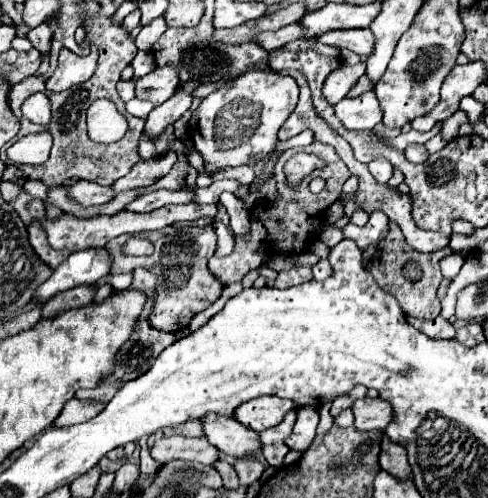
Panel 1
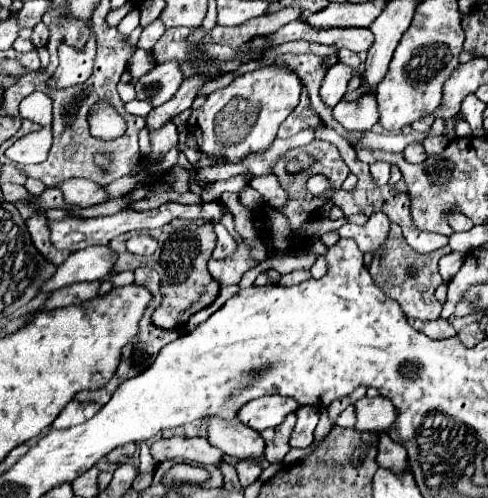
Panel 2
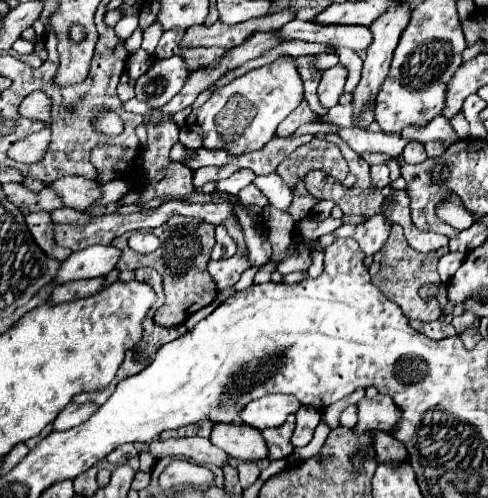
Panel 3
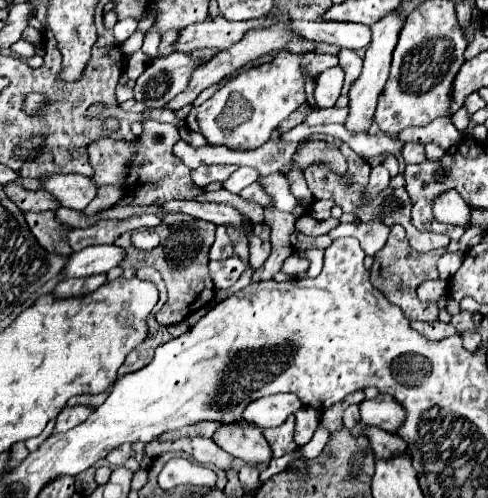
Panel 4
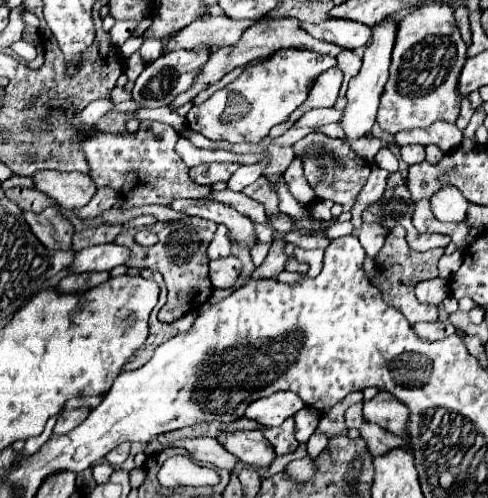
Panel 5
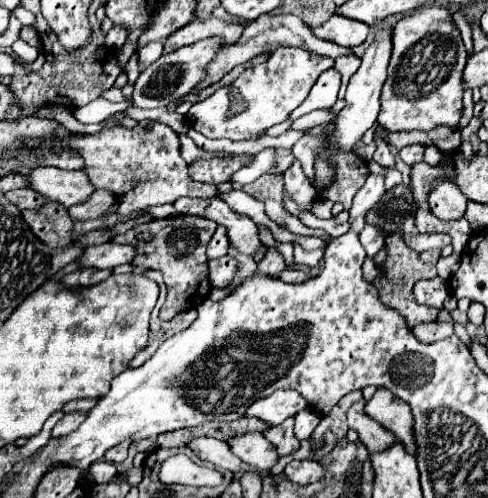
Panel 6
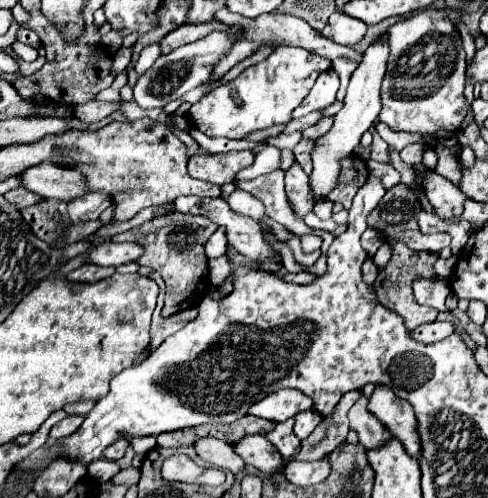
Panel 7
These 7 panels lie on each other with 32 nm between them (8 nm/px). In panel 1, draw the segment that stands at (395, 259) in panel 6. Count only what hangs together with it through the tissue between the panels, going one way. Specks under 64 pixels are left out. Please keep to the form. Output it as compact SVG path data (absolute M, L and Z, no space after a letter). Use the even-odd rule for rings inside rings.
M390 222L390 230L384 236L384 240L380 240L378 250L376 250L376 254L374 254L372 262L370 262L370 272L374 274L378 286L398 300L398 304L402 306L402 310L404 310L406 316L414 316L414 318L420 318L420 320L432 320L432 318L436 318L440 314L440 302L436 298L436 290L438 290L438 286L442 282L440 260L446 258L446 256L450 256L450 254L452 254L450 246L442 248L438 252L432 252L432 254L420 254L420 252L416 252L414 248L410 248L406 244L400 226L394 224L394 222ZM408 262L418 262L420 264L420 268L424 272L424 276L420 280L410 282L410 280L406 280L402 276L402 268Z

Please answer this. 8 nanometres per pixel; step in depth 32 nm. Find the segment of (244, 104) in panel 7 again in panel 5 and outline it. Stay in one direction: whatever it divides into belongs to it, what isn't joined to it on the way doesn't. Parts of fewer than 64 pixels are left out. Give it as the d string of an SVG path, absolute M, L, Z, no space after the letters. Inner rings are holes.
M286 48L270 56L266 62L246 68L238 80L214 92L200 106L188 112L188 128L204 134L208 140L226 140L230 144L262 142L270 128L288 120L288 116L308 98L308 84L324 70L336 66L336 58L322 56L310 50Z

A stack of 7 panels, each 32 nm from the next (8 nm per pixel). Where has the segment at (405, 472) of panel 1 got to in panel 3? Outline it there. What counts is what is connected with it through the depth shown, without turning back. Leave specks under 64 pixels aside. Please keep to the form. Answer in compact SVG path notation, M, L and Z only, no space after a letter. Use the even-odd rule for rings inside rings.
M372 432L374 434L374 448L376 448L376 460L380 464L402 464L406 460L406 448L398 440L394 440L386 432Z

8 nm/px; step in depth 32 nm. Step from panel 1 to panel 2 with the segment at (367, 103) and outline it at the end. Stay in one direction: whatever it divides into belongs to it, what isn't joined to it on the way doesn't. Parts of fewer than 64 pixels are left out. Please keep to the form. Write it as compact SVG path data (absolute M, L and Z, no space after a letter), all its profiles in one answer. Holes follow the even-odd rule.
M364 94L360 100L352 102L338 102L334 106L334 118L346 128L346 130L360 130L366 132L378 122L378 104L374 94Z

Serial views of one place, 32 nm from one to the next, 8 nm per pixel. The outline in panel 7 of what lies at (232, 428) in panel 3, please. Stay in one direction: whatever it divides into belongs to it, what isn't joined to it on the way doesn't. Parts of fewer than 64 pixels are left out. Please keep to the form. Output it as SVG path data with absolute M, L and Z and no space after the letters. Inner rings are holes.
M250 434L242 440L234 442L234 452L248 464L258 468L264 474L274 474L278 466L282 464L282 456L276 452L276 448L266 440L262 434Z

